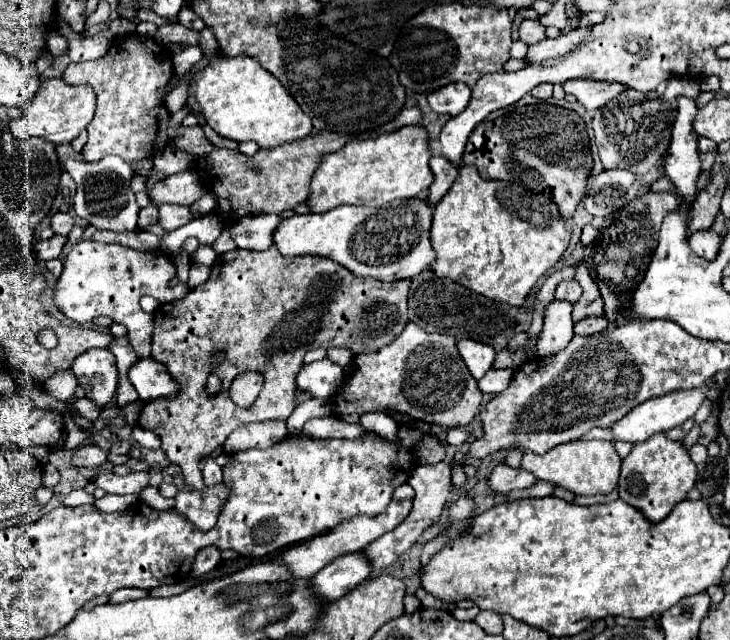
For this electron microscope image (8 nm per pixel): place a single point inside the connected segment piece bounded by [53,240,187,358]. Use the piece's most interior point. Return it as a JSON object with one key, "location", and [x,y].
{"location":[99,279]}

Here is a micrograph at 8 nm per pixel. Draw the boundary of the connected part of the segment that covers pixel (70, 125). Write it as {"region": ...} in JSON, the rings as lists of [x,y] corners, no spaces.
{"region":[[[47,78],[43,80],[37,96],[23,108],[23,114],[17,120],[9,122],[9,128],[13,136],[19,140],[41,136],[57,146],[77,138],[79,132],[85,130],[87,124],[91,122],[93,110],[95,110],[95,92],[89,84],[71,86],[63,78]]]}

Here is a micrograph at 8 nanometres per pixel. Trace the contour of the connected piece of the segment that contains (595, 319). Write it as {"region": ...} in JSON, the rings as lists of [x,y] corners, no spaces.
{"region":[[[587,316],[575,324],[575,334],[579,336],[591,336],[597,332],[603,332],[609,326],[605,316]]]}

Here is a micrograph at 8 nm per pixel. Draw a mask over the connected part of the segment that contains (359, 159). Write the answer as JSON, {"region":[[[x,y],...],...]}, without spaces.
{"region":[[[403,126],[393,132],[385,132],[377,138],[369,140],[355,140],[347,142],[341,150],[335,154],[325,156],[321,166],[315,172],[315,178],[311,182],[311,196],[309,196],[309,206],[311,212],[327,212],[331,208],[351,204],[351,206],[381,206],[385,202],[391,202],[395,198],[415,198],[423,190],[431,186],[435,180],[429,168],[429,132],[423,126]]]}

